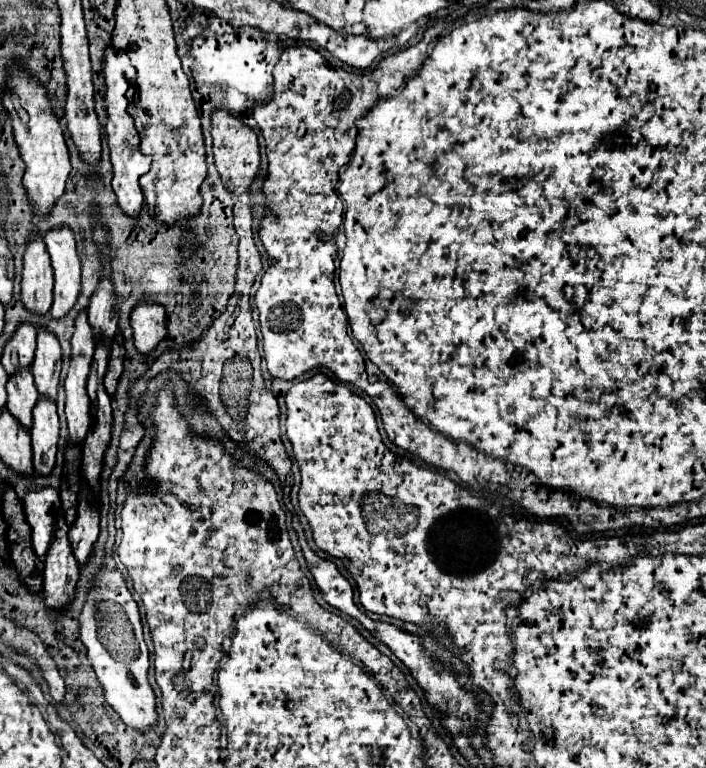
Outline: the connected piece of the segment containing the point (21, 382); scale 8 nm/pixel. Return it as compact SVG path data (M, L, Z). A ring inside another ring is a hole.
M31 369L17 371L7 379L7 409L13 417L23 423L23 427L31 427L31 409L35 407L39 393L35 391L35 381L31 379Z

